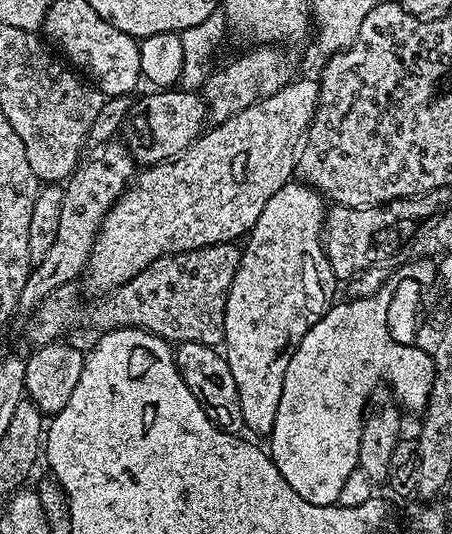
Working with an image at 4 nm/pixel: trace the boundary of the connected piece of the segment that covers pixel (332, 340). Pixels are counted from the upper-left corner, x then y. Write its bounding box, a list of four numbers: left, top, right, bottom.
[269,282,435,507]

